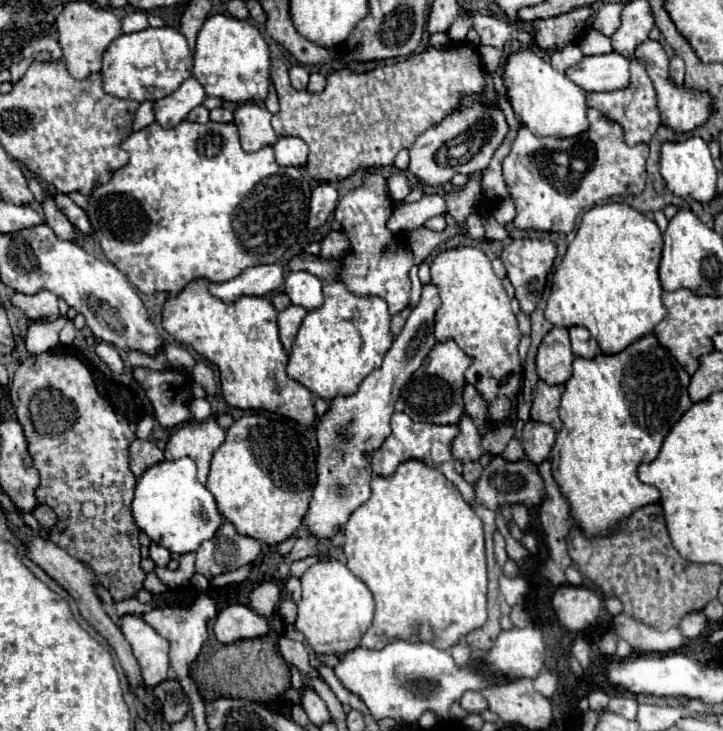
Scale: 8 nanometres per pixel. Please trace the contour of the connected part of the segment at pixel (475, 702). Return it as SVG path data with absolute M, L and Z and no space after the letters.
M465 691L459 705L467 711L467 713L483 713L487 709L487 701L485 697L481 697L481 693L477 691Z

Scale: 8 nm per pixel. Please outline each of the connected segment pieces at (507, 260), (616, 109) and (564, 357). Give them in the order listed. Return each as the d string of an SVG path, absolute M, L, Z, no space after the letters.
M523 237L523 239L513 239L513 243L509 247L503 249L501 253L501 261L505 265L505 269L509 271L509 281L513 283L515 287L515 297L521 305L521 311L525 315L531 315L541 299L541 293L543 293L543 287L545 287L545 281L547 281L547 273L553 265L553 259L557 255L557 249L553 243L549 241L539 241L539 239L529 239L529 237Z
M633 59L633 81L631 81L629 89L621 89L621 91L613 91L613 93L587 93L587 105L599 109L611 121L617 121L625 129L627 145L649 143L653 133L661 125L653 83L651 83L649 75L645 73L645 65L641 65L637 59Z
M553 327L541 341L537 351L537 375L549 383L559 385L569 379L573 351L569 343L569 333L565 327Z

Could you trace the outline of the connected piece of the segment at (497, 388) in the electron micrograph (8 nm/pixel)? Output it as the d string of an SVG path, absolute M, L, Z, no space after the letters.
M455 247L455 249L445 249L441 251L433 261L431 261L431 283L439 289L441 297L441 307L435 313L435 337L437 341L447 341L453 337L465 353L473 355L473 365L465 371L467 383L477 387L477 391L487 399L489 405L489 419L503 421L507 415L511 415L515 409L511 407L511 399L519 395L521 391L521 363L517 355L517 345L521 339L517 319L511 311L509 297L503 289L501 279L493 273L489 257L479 249L479 247Z

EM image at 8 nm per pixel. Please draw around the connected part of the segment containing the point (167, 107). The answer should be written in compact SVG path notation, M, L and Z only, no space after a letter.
M189 77L177 91L167 95L165 99L155 101L155 121L161 127L171 129L179 125L189 115L191 109L201 105L205 97L207 93L203 85L195 77Z

